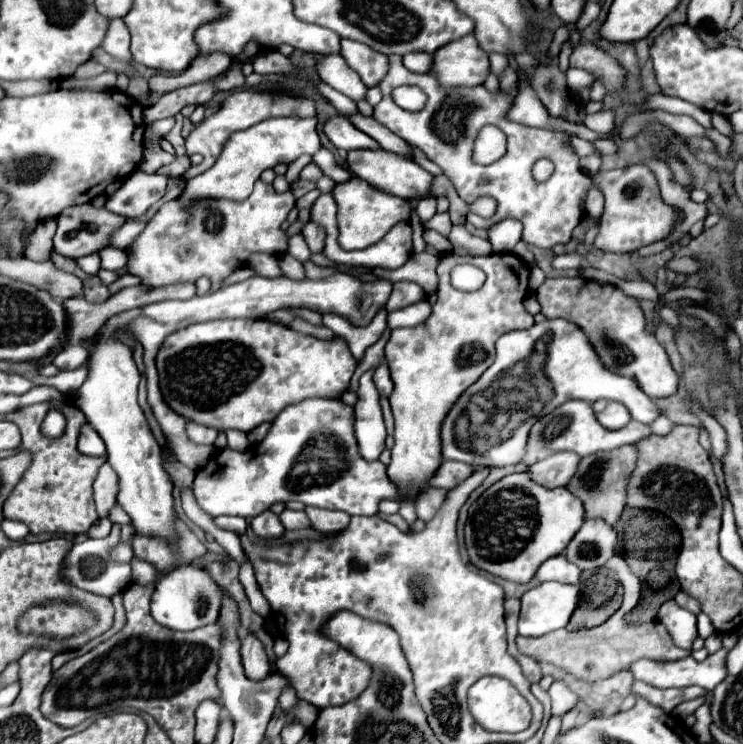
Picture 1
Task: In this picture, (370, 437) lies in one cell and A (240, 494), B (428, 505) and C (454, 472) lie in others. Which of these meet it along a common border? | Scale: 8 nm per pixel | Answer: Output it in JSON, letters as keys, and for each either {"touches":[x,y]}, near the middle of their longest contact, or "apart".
{"A":{"touches":[361,453]},"B":"apart","C":"apart"}

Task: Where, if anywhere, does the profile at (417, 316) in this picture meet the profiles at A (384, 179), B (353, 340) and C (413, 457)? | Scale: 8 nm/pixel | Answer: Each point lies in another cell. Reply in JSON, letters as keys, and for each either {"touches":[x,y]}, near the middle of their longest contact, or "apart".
{"A":"apart","B":{"touches":[386,319]},"C":{"touches":[414,325]}}

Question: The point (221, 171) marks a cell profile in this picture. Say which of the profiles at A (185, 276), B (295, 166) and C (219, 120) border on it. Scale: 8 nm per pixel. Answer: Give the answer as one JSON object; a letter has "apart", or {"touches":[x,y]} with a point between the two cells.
{"A":{"touches":[218,199]},"B":{"touches":[299,156]},"C":{"touches":[244,129]}}

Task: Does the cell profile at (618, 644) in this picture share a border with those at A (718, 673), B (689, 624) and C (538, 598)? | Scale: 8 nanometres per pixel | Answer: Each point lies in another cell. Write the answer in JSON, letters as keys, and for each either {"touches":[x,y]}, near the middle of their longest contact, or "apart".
{"A":{"touches":[658,659]},"B":{"touches":[672,637]},"C":{"touches":[541,634]}}

